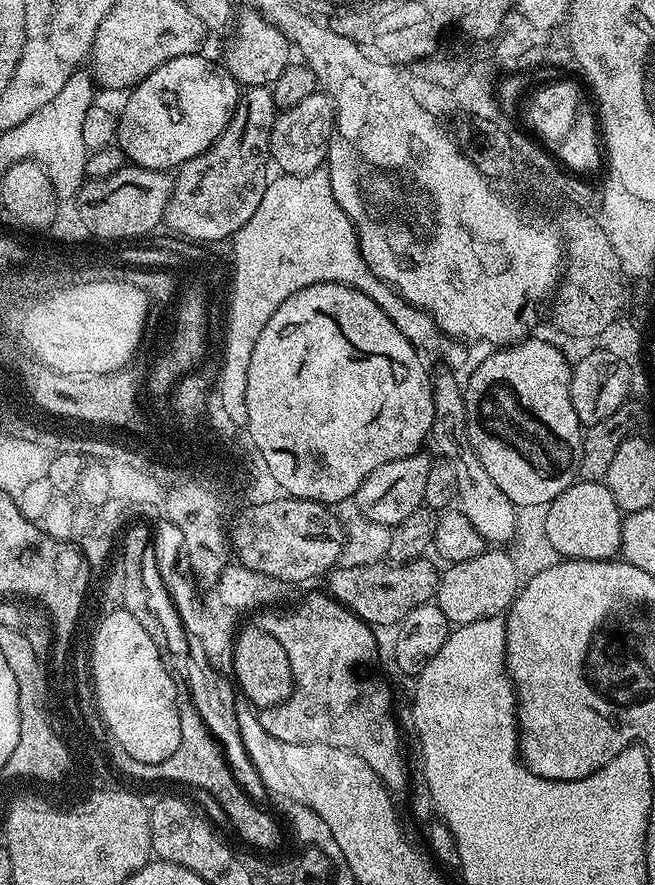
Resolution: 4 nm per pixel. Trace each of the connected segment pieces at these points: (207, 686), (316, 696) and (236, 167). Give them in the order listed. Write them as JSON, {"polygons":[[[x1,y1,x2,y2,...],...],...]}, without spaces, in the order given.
{"polygons":[[[200,642,189,643,186,656,189,656,188,660,190,662,190,665,184,668,185,675,188,678,189,699,192,699,198,714,201,715,207,728,219,742,224,756,227,758,227,765,230,766,231,774,234,775,234,780,237,782,239,789,256,806,265,809,268,806,267,802,270,802,270,795,264,782,262,782,261,775,258,774,257,768,253,764,253,760,246,752,240,736,236,708,238,692,233,681,227,675,218,673,210,666,208,658,206,658,206,652]],[[323,595,308,596,301,604,296,604,293,608,281,607,279,610,264,610,259,613,258,627,269,632,274,638,278,638,279,644,286,650,286,658,290,658,290,670,292,671,292,696,284,704,263,709,259,713,260,722,267,733,278,738,280,742,323,740,328,744,344,745,344,747,356,749,356,752,364,755,365,760,368,760,380,772,380,775,388,780,388,784,397,791,402,788,408,792,410,780,408,779,408,768,404,765,404,748,400,745,400,728,396,725,395,718,392,717,392,692,380,681,380,676,376,673,376,636,372,633,375,632,373,625,367,624,365,620,355,616,345,604,339,604,332,599,331,595]],[[245,87,234,114,222,134,202,154,175,169,170,202,164,220,180,237,186,230,196,230,196,242,224,242,233,228,245,224,260,200,263,184,270,180,270,134,278,109,271,87]]]}

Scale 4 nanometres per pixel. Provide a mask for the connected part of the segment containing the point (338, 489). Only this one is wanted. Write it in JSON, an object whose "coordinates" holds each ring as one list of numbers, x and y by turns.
{"coordinates":[[322,282,290,294,290,298,286,298,286,302,282,302,282,306,278,306,278,310,270,314,270,320,262,328,262,334,258,334,258,342,254,342,254,354,250,354,251,373,247,380,252,432,255,433,257,444,263,449,272,472,275,472,280,482,306,500,317,500,319,504,334,506,338,500,351,501,360,483,371,472,378,470,378,466,386,466,386,462,394,462,398,458,406,458,421,451,432,435,434,380,431,375,428,377,428,372,420,360,423,360,421,353,408,341,406,334,402,334,402,330,398,330,398,326,394,326,394,322,390,322,390,318,382,314,382,310,374,301,366,298,366,294,356,288]]}

